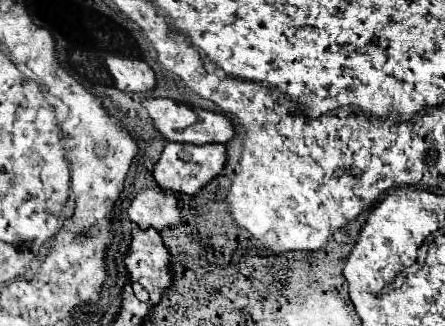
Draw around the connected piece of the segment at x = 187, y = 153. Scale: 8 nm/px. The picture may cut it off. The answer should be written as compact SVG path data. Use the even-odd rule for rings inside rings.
M169 142L161 154L161 160L157 162L153 176L163 190L187 194L187 196L197 196L213 178L217 178L227 162L227 148L225 144L205 144L205 146L195 146L195 144L175 144Z

